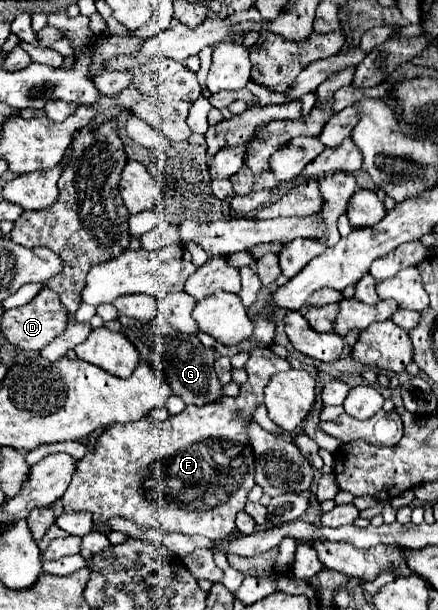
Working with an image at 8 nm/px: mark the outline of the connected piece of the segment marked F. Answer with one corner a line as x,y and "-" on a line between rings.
258,348
250,352
246,364
248,380
240,388
238,398
222,398
212,404
186,406
180,414
168,416
164,422
156,422
152,416
140,418
132,424
108,426
96,444
94,454
82,458
78,472
74,474
62,504
64,510
88,510
94,516
94,524
104,524
112,516
136,520
146,528
160,528
164,532
202,534
210,540
224,540
236,532
236,514
244,508
248,492
254,482
254,454
248,446
246,422
256,406
262,404
262,390
270,382
272,374
290,370
290,362
278,358
270,348

